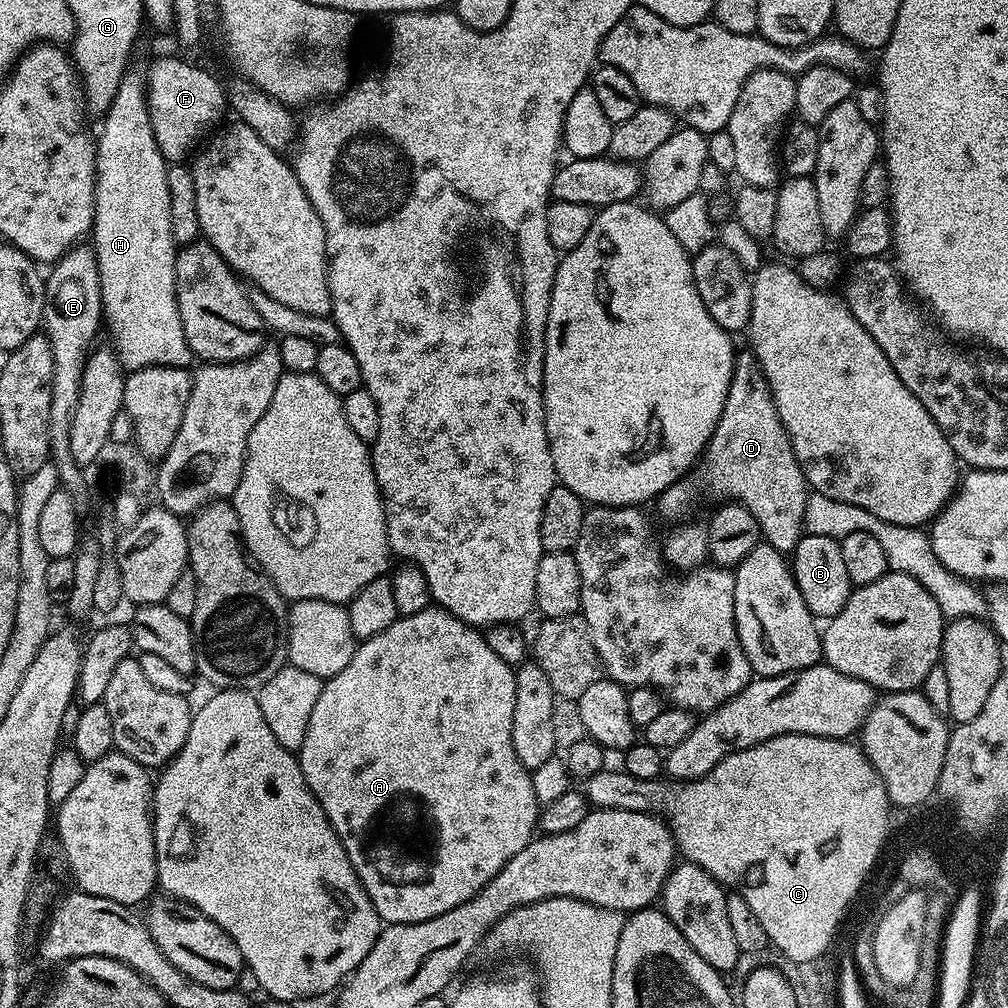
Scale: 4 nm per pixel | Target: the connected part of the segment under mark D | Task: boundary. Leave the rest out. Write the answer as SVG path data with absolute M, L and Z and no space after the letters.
M737 351L730 390L726 394L726 406L722 406L716 433L710 438L702 460L703 463L708 463L704 468L704 480L714 495L721 496L719 499L724 502L744 504L746 510L754 514L760 527L761 537L772 544L774 550L785 554L795 551L796 544L802 535L803 514L810 489L794 458L794 450L782 426L782 418L778 418L772 391L766 382L766 374L751 351Z

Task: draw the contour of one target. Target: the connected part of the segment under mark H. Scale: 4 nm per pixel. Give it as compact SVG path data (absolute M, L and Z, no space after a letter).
M129 70L124 73L122 82L118 86L118 94L114 94L114 102L108 107L108 111L104 113L102 117L102 123L104 125L100 128L100 136L95 137L96 141L96 189L94 190L94 218L92 219L92 230L90 233L90 247L93 252L96 253L96 265L98 266L98 274L100 275L100 307L102 309L103 319L106 321L106 328L108 324L108 332L112 335L112 341L110 341L111 347L114 349L117 358L120 359L120 367L125 370L135 370L137 368L149 368L150 366L174 366L175 368L188 368L193 363L194 357L190 346L186 342L186 334L182 330L182 318L180 317L180 311L178 310L178 302L176 301L176 254L178 251L178 245L174 234L172 233L172 227L170 226L170 190L166 186L166 174L168 173L169 165L166 163L162 153L159 152L158 142L155 141L154 132L151 129L150 116L148 114L148 89L146 87L146 76L143 71L135 72L135 70Z

